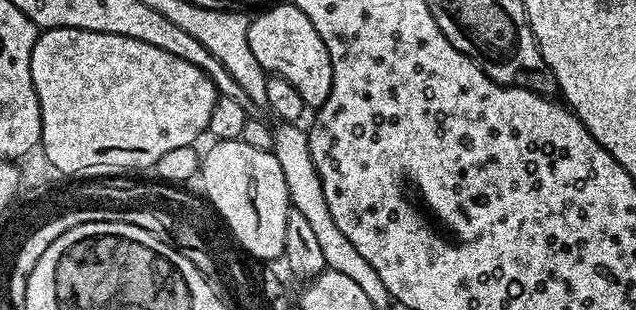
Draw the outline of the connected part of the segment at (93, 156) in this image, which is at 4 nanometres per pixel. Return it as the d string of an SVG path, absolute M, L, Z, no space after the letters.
M43 29L35 38L33 55L31 56L31 74L33 87L37 91L37 99L41 107L41 153L51 156L56 174L83 173L86 169L95 169L98 165L108 165L111 169L147 169L150 170L166 155L177 147L195 145L199 136L207 133L209 115L213 112L213 103L217 96L213 83L205 71L193 67L193 63L185 63L185 59L177 59L177 55L169 55L169 51L161 51L161 47L153 47L153 43L145 43L141 39L129 39L125 35L98 33L88 29Z

